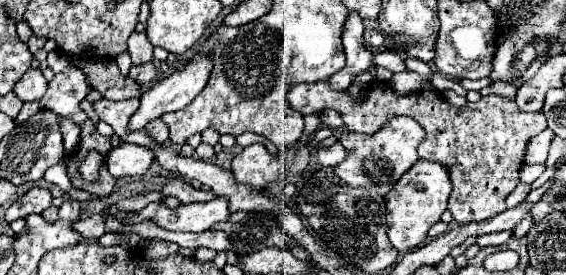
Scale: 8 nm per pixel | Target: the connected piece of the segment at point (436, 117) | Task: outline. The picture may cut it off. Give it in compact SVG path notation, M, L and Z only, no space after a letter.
M323 80L323 82L315 82L315 84L297 84L297 86L293 86L289 90L289 104L293 108L297 108L301 114L313 114L313 112L321 112L325 108L333 108L343 116L345 128L349 128L353 132L375 132L389 116L399 116L399 114L411 116L427 132L427 140L417 150L419 156L427 158L427 160L433 160L433 162L449 164L451 180L453 180L453 192L449 196L449 212L453 214L453 220L459 222L461 226L465 226L465 224L471 224L471 222L481 222L481 220L493 218L495 214L505 210L507 194L519 184L519 168L523 164L527 142L535 134L539 134L541 130L547 128L547 120L541 112L535 112L535 114L521 112L513 100L493 96L493 94L483 96L479 102L469 102L463 108L451 106L447 100L437 98L437 96L441 96L441 94L429 92L429 90L411 92L407 96L395 96L393 90L389 88L389 84L373 82L371 88L369 88L367 100L361 106L357 106L357 102L351 100L345 92L333 92L329 88L329 84L325 84L325 80Z

